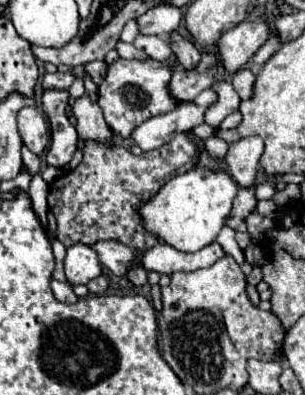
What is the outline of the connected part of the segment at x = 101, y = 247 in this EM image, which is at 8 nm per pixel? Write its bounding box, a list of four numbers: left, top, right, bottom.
[91,241,137,275]

